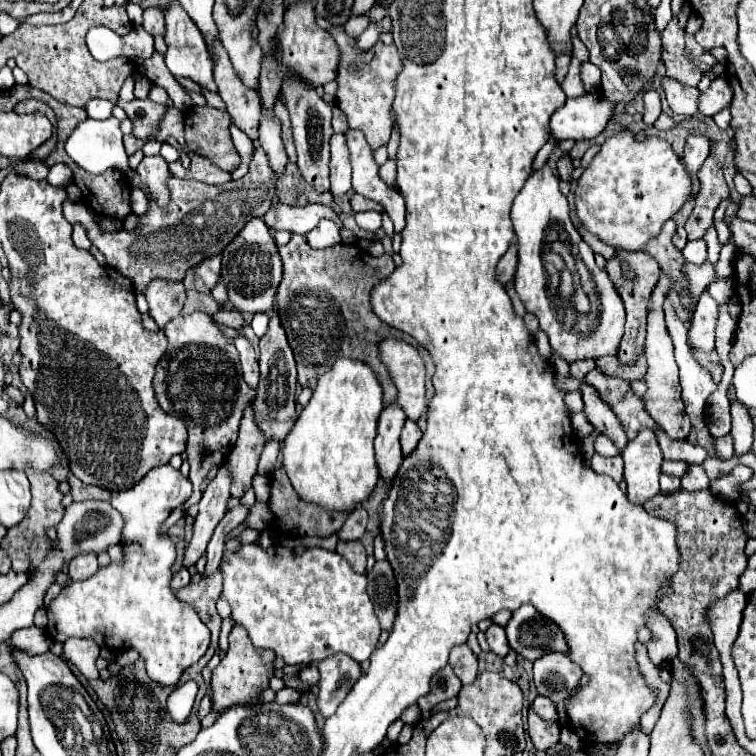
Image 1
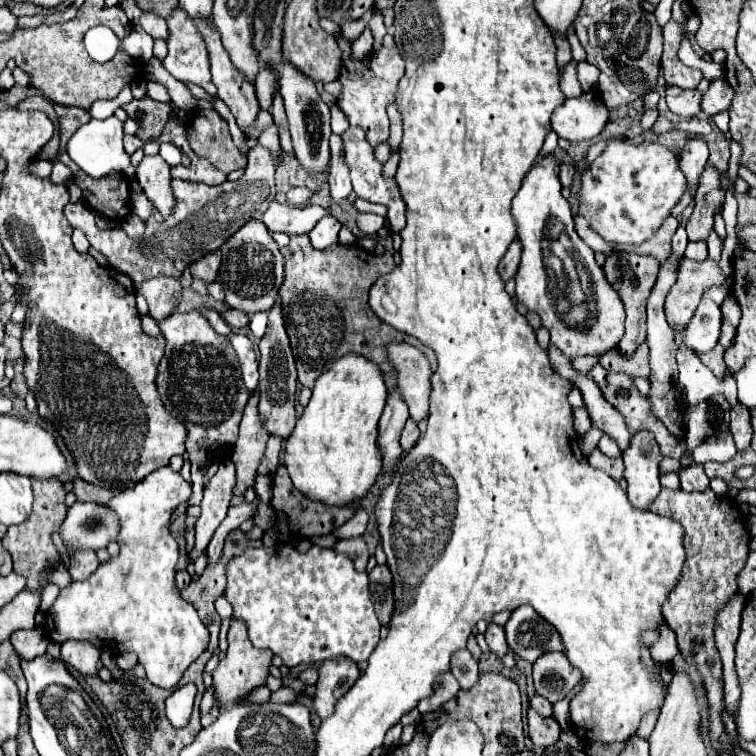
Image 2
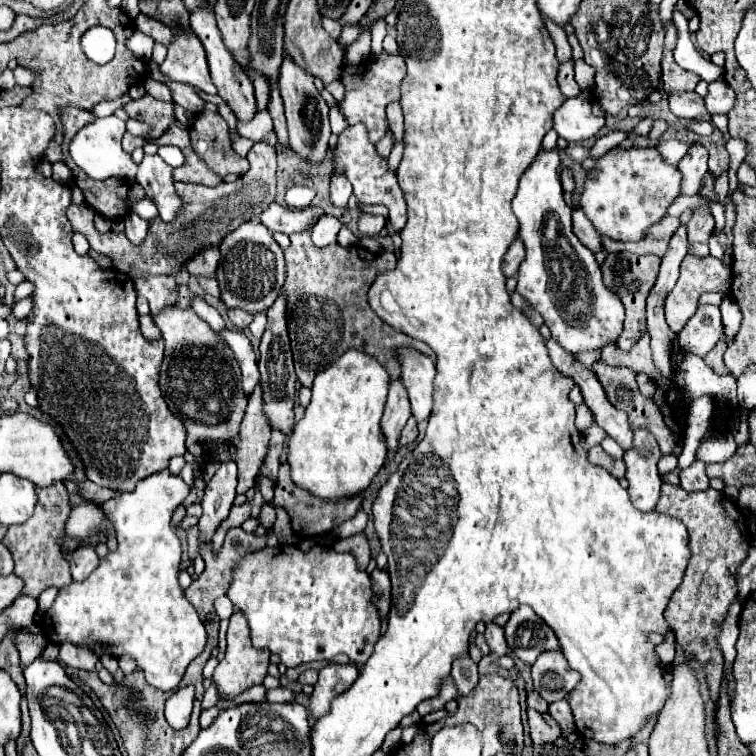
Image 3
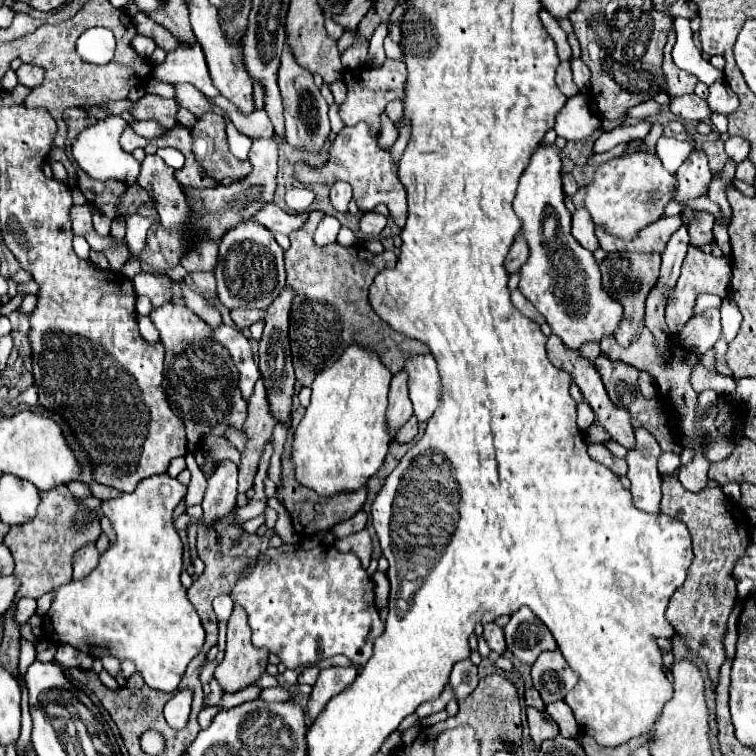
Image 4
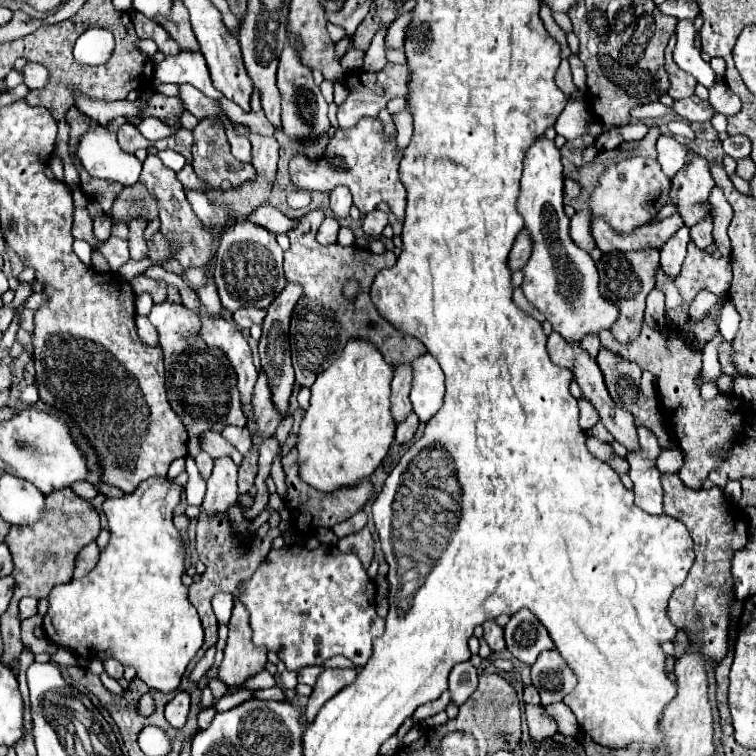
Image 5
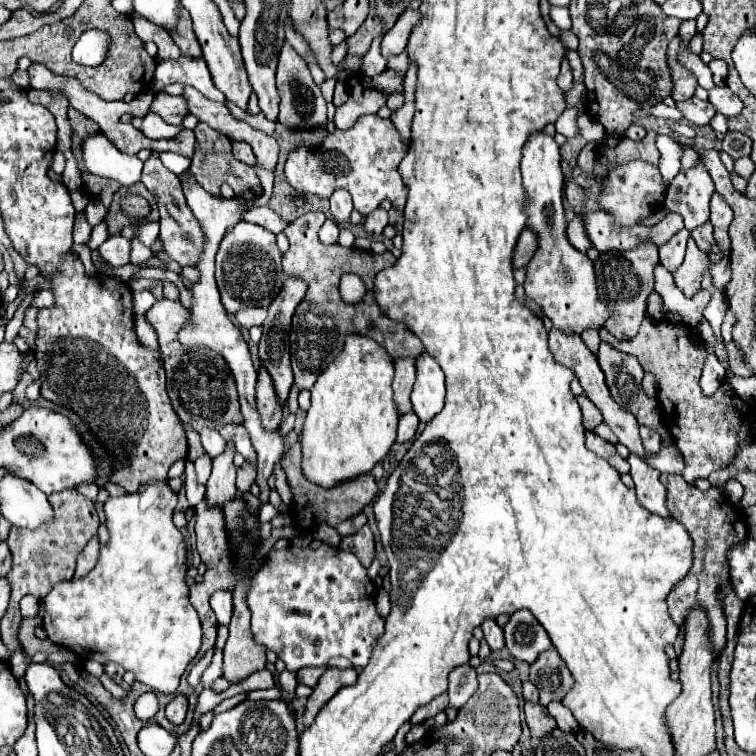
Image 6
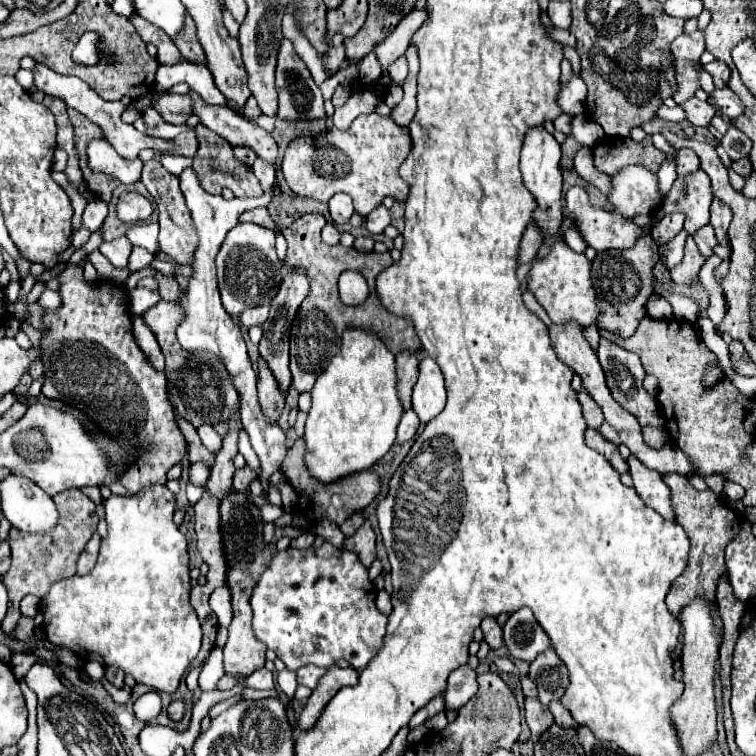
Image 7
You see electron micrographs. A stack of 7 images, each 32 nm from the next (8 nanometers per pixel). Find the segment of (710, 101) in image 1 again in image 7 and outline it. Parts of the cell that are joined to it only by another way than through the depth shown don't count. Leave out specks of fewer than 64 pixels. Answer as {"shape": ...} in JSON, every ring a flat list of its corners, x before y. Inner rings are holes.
{"shape":[[728,86,716,88,716,90,712,92,712,100,714,100,714,104,722,110,722,114,728,116,728,118,736,118,736,116,740,116,740,112,744,112,742,100,740,100]]}

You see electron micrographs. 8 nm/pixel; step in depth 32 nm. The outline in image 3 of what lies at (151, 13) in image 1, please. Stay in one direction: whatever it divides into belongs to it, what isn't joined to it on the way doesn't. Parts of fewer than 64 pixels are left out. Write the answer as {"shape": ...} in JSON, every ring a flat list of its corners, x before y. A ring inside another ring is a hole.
{"shape":[[140,14,140,16,136,18,136,26,138,26,142,32,146,32,148,36,152,36,156,42,162,42,164,46,168,46,170,40,172,40,170,28,168,28,162,20,156,20,156,18,152,18,152,16]]}

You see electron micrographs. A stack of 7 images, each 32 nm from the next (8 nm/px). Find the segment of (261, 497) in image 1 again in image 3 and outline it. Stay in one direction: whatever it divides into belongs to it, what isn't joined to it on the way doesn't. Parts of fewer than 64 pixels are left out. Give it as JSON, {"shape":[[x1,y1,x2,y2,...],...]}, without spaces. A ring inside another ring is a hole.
{"shape":[[266,476,260,478,260,491,263,495,264,502,269,503,274,497,275,483]]}

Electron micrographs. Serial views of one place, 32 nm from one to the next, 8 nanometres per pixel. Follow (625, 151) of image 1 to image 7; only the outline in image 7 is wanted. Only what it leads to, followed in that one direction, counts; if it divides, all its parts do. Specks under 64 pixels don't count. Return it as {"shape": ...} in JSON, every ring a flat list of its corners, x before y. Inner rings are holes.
{"shape":[[630,164,612,174,612,190,606,202,614,206,614,212,632,222,640,214,650,214,660,206,658,174,642,164]]}

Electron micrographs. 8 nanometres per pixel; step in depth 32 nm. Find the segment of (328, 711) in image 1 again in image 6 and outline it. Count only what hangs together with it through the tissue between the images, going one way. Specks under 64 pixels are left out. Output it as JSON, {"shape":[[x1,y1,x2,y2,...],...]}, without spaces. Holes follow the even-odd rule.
{"shape":[[328,668,328,670,320,676,320,680,318,680,314,692,312,692,312,696,308,698,308,704,306,704,306,710,304,710,304,716,302,716,302,724,304,724,304,726,310,726,310,724,314,722,314,718,316,718,316,714,320,712,320,708,322,708,340,688,354,684,356,678,358,678,356,670]]}

